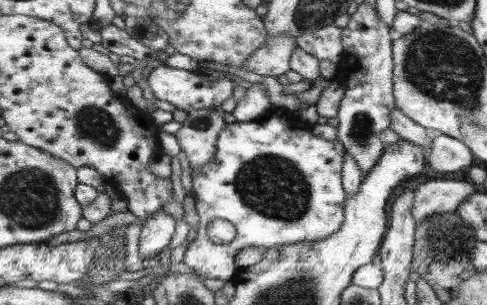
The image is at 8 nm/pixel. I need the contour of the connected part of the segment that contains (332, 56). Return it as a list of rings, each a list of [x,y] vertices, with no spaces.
[[[334,24],[301,35],[297,39],[297,45],[319,60],[327,59],[338,65],[345,54],[343,29]]]

